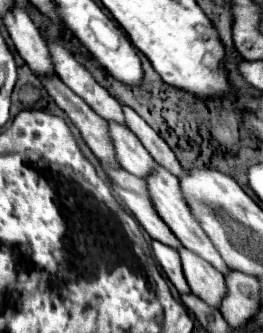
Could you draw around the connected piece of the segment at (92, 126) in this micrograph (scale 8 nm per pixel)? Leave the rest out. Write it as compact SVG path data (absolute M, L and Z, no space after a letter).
M54 76L42 82L52 100L70 116L74 126L80 130L80 136L86 140L90 150L100 160L104 160L106 166L120 168L120 162L114 154L114 146L108 134L108 122L100 118L96 112L92 112L92 108L88 108L88 104L80 100L80 96L76 96L64 82L60 82L60 78Z

